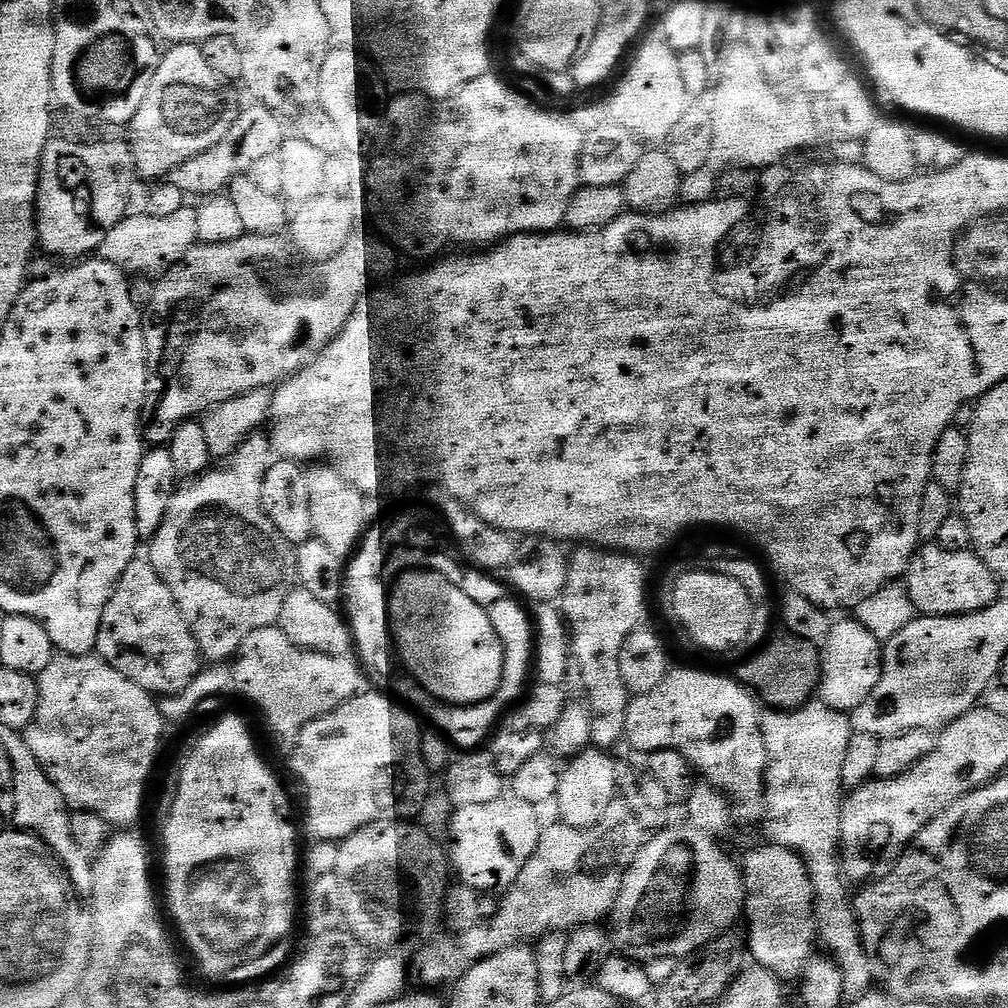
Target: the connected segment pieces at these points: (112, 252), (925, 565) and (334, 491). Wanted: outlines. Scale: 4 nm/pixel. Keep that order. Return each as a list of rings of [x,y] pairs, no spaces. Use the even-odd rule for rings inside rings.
[[[195,207],[179,208],[167,218],[154,218],[147,214],[139,215],[132,214],[122,222],[118,222],[118,226],[108,231],[98,249],[103,259],[109,260],[121,270],[127,270],[129,273],[130,271],[163,273],[173,264],[180,263],[184,255],[197,243],[198,218]]]
[[[924,546],[917,551],[909,563],[906,583],[920,616],[963,616],[966,612],[980,612],[996,603],[1002,587],[975,551],[951,552],[939,546]]]
[[[316,462],[307,469],[306,486],[310,490],[310,522],[315,539],[326,542],[334,554],[348,558],[355,553],[365,531],[365,493],[359,492],[340,469],[328,462]]]

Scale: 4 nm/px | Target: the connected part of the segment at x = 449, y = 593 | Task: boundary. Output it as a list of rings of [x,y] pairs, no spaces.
[[[408,570],[395,581],[390,592],[390,631],[394,637],[394,643],[403,667],[407,669],[412,679],[417,680],[437,700],[453,706],[480,704],[481,701],[488,700],[498,690],[500,679],[504,676],[504,651],[502,650],[502,642],[488,617],[487,607],[481,601],[466,598],[466,594],[462,594],[462,590],[456,584],[451,584],[436,572],[432,570]]]

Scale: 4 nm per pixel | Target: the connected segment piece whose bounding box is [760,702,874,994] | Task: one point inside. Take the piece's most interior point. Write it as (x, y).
(806, 747)

